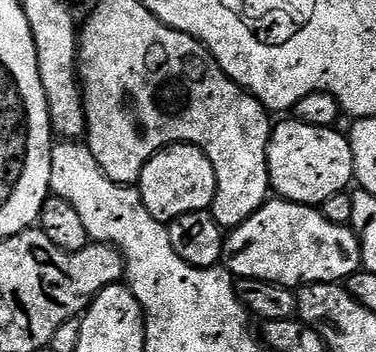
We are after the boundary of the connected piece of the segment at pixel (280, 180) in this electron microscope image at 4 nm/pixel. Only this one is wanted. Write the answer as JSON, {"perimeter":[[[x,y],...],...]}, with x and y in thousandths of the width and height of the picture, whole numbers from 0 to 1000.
{"perimeter":[[[795,344],[774,347],[737,347],[723,364],[723,386],[713,403],[713,517],[721,540],[747,565],[822,582],[856,580],[878,560],[923,545],[926,517],[934,523],[947,494],[928,386],[902,384],[902,369],[880,361],[838,361]]]}

